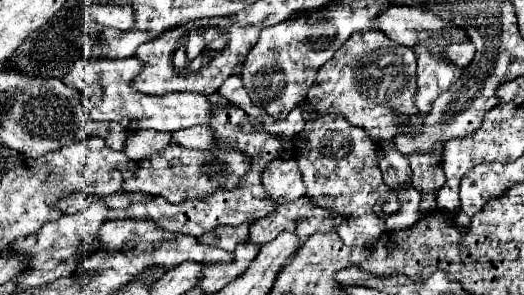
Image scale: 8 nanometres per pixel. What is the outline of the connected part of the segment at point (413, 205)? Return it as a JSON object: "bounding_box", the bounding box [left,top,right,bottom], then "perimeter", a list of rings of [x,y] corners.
{"bounding_box":[386,187,420,231],"perimeter":[[[410,187],[410,191],[406,191],[406,195],[402,195],[400,211],[390,215],[390,219],[386,219],[386,227],[388,227],[388,231],[406,229],[412,223],[416,223],[416,219],[420,219],[420,195],[418,195],[418,191],[414,191],[414,187]]]}

